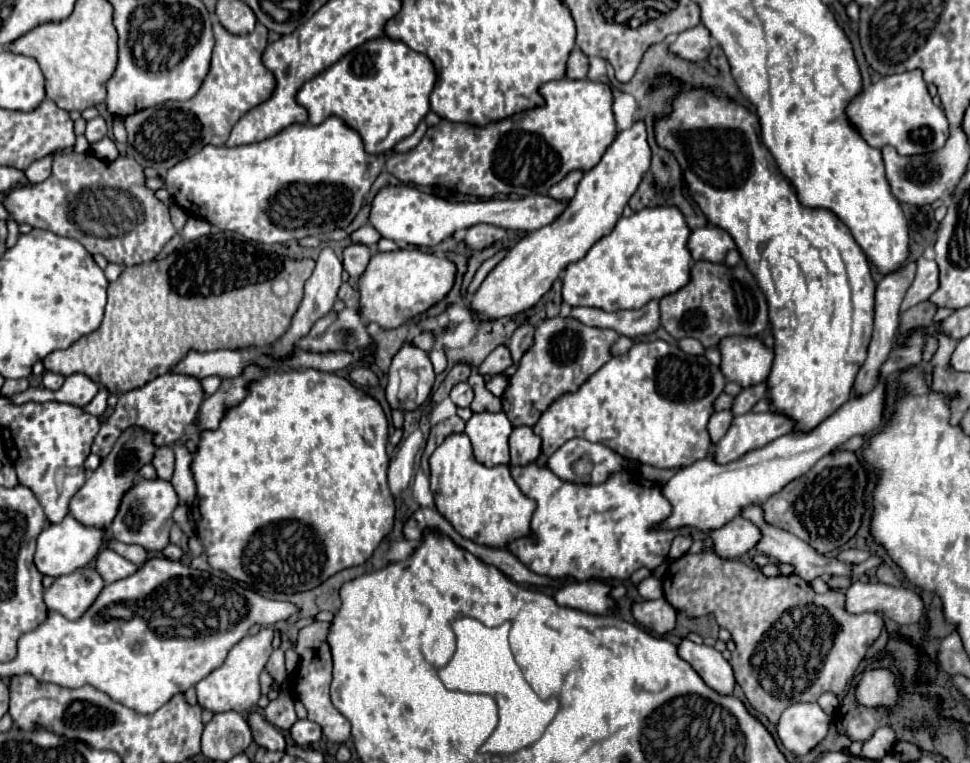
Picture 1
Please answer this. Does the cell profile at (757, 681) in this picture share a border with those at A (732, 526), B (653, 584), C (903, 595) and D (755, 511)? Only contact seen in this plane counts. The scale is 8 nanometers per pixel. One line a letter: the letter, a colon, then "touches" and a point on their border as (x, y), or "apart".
A: touches (723, 558)
B: touches (662, 587)
C: touches (859, 613)
D: touches (802, 578)

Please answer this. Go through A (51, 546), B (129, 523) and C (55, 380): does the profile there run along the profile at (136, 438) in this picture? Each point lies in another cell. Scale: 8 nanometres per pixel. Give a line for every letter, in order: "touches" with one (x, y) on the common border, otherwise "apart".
A: touches (86, 524)
B: touches (121, 499)
C: apart

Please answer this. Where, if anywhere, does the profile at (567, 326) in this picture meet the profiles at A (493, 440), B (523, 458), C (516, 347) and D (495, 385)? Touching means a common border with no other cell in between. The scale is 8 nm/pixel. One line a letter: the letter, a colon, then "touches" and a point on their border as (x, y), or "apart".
A: touches (507, 417)
B: touches (524, 425)
C: touches (531, 347)
D: touches (506, 388)

